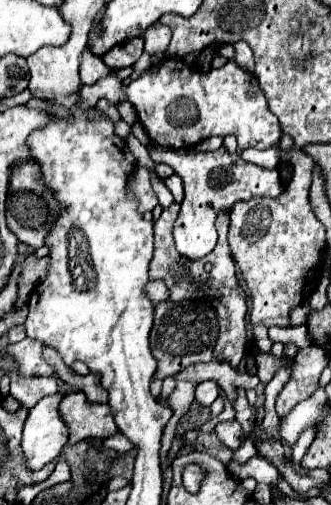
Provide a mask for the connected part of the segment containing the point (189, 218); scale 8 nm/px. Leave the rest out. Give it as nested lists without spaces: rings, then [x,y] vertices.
[[[149,144],[147,150],[153,162],[169,164],[185,184],[185,198],[181,202],[179,218],[175,220],[173,226],[173,236],[175,236],[177,252],[183,254],[187,260],[199,260],[215,248],[217,242],[215,218],[219,212],[231,212],[235,202],[241,200],[251,200],[257,196],[275,198],[283,192],[277,168],[273,170],[261,168],[257,164],[245,162],[239,154],[227,154],[223,148],[213,152],[191,152],[191,150],[159,148]]]

